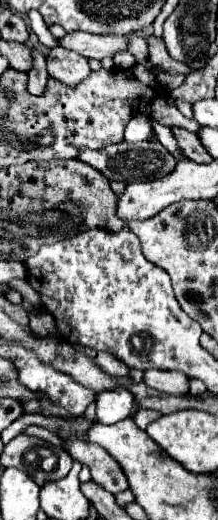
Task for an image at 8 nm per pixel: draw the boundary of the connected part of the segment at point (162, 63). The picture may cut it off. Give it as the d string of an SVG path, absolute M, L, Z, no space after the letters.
M152 35L152 37L148 37L148 43L150 43L150 55L148 57L150 57L150 65L152 67L158 67L158 69L168 71L168 73L182 73L182 75L190 73L190 69L186 65L174 61L168 55L168 51L166 51L166 47L164 47L164 43L160 39L156 39Z

